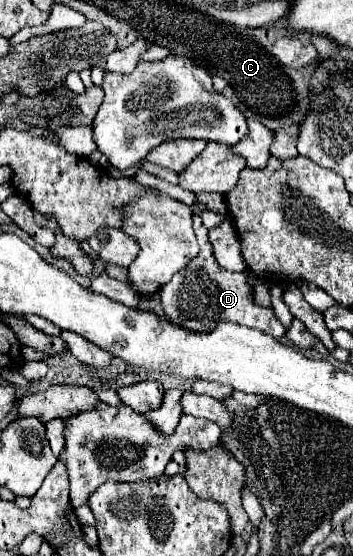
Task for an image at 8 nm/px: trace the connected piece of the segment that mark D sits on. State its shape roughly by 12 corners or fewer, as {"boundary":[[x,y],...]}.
{"boundary":[[194,214],[200,254],[160,290],[168,320],[194,332],[218,322],[282,336],[250,298],[246,276],[214,260]]}

